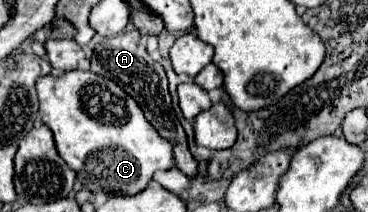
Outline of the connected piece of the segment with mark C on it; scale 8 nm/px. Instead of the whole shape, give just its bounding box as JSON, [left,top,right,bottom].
[36,70,174,194]

